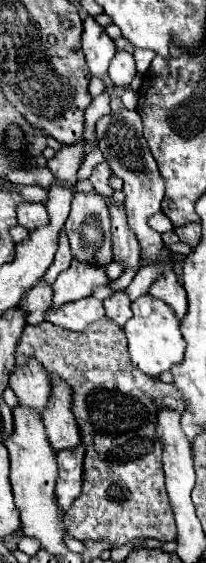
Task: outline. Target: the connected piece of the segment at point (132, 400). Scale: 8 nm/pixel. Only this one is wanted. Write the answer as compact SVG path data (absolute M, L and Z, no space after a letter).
M108 317L92 323L86 331L74 333L52 325L48 321L32 327L26 325L24 333L16 345L16 367L24 367L32 357L46 369L50 381L62 379L72 389L72 413L76 417L82 443L86 447L84 455L84 483L82 493L76 503L66 511L64 525L68 535L78 541L108 541L114 547L122 547L134 539L158 539L158 541L176 541L176 523L168 503L164 487L164 469L162 469L162 443L156 437L156 417L160 409L184 409L178 389L166 385L160 379L152 379L138 369L134 371L124 331L114 325Z

